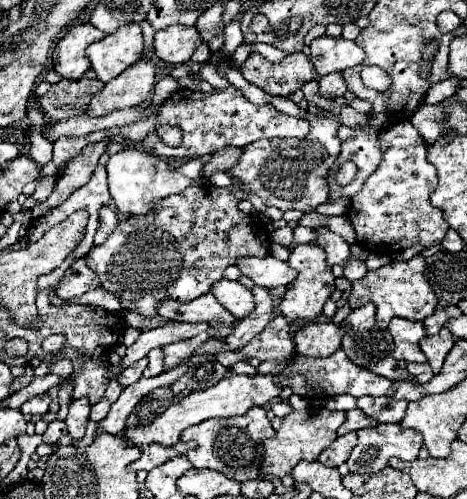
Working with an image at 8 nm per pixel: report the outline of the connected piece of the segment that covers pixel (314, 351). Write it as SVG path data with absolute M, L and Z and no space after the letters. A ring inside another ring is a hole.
M334 323L306 325L294 335L296 351L300 355L310 357L330 357L336 349L340 349L342 335L344 335L342 327Z

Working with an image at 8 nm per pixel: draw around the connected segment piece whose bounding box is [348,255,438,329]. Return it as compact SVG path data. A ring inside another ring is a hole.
M416 255L410 261L390 261L388 265L368 271L366 277L358 279L352 283L352 291L348 297L348 305L352 309L358 309L362 305L366 305L368 301L372 301L376 305L376 321L380 329L386 329L392 317L404 317L404 319L412 319L412 321L422 321L428 315L434 313L438 299L434 295L434 291L430 289L426 277L424 277L424 257Z

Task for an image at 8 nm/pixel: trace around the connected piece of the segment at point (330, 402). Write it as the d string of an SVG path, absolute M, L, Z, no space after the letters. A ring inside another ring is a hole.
M351 395L330 397L324 401L324 407L328 407L328 409L342 409L342 411L348 411L357 408L357 399Z

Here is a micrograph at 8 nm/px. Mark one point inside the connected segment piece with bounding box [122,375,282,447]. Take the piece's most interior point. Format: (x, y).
(234, 395)

